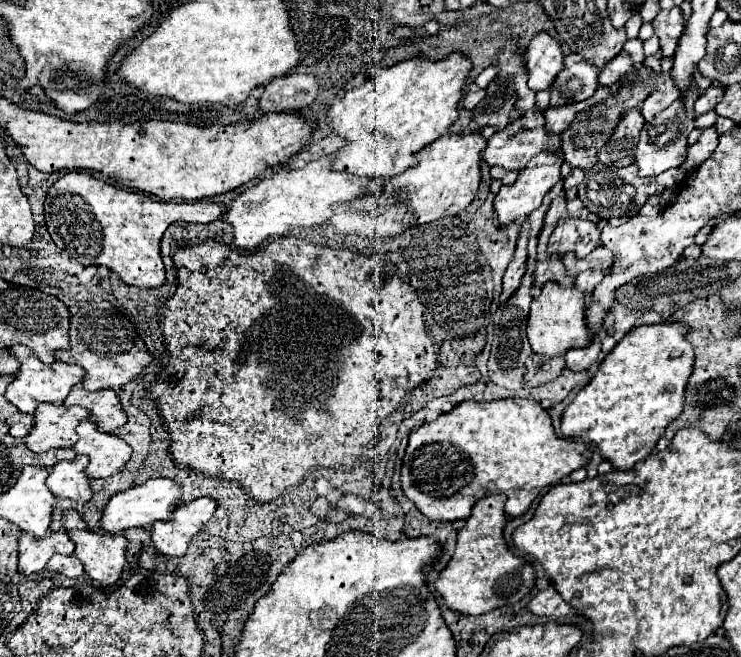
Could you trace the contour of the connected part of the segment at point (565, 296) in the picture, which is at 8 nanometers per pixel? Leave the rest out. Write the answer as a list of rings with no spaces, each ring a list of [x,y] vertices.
[[[555,281],[543,285],[541,295],[531,303],[531,313],[527,321],[527,337],[531,349],[543,357],[565,355],[569,349],[589,347],[593,335],[585,321],[585,295],[579,289],[565,289]]]

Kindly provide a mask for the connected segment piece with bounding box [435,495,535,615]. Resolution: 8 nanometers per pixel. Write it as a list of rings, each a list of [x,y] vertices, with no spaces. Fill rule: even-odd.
[[[489,495],[473,505],[465,527],[457,533],[457,545],[449,565],[439,571],[435,579],[437,593],[443,597],[445,605],[457,613],[481,615],[503,605],[513,605],[535,585],[535,569],[531,567],[529,579],[529,563],[507,549],[503,539],[503,527],[507,523],[503,505],[505,495]]]

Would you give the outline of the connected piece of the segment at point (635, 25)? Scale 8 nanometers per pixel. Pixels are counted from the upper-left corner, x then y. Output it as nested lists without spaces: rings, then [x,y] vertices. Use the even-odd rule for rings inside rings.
[[[638,13],[634,14],[625,24],[625,31],[628,39],[633,39],[638,37],[639,30],[643,22]]]

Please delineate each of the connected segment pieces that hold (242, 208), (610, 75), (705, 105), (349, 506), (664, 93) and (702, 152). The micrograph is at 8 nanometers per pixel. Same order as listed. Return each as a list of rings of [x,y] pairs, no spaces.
[[[321,157],[301,169],[281,169],[271,177],[265,177],[251,189],[243,191],[229,203],[229,209],[225,211],[225,217],[221,217],[221,221],[233,227],[233,245],[243,251],[251,251],[265,239],[287,235],[289,229],[317,227],[325,223],[331,217],[333,203],[353,201],[355,197],[363,195],[365,187],[377,191],[381,187],[381,181],[337,173],[331,169],[331,157]]]
[[[623,51],[613,61],[609,61],[609,65],[605,65],[605,69],[599,71],[599,85],[613,85],[631,69],[633,69],[633,63],[631,63],[629,55]]]
[[[711,85],[697,101],[695,101],[695,115],[703,115],[707,111],[713,111],[715,105],[721,101],[723,97],[723,87],[715,87]]]
[[[343,495],[337,503],[339,509],[343,509],[345,513],[349,515],[365,515],[365,517],[375,517],[377,513],[377,505],[373,505],[371,501],[365,501],[361,497],[355,497],[355,495]]]
[[[665,75],[665,83],[659,85],[643,103],[641,107],[641,113],[647,121],[653,121],[653,117],[661,111],[661,109],[667,109],[675,99],[679,97],[679,89],[673,85],[671,77]]]
[[[715,127],[703,129],[701,137],[697,139],[697,143],[689,147],[689,155],[687,155],[687,159],[685,159],[685,163],[681,167],[685,171],[689,171],[691,167],[697,167],[699,163],[703,163],[713,153],[713,149],[717,147],[717,139],[719,139],[719,135],[717,135]]]

